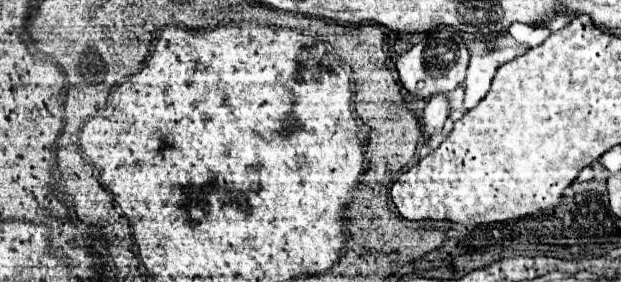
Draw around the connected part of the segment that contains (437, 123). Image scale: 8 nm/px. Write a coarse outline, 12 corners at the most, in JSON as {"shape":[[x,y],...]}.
{"shape":[[449,95],[431,97],[423,113],[423,131],[443,129],[451,111]]}

